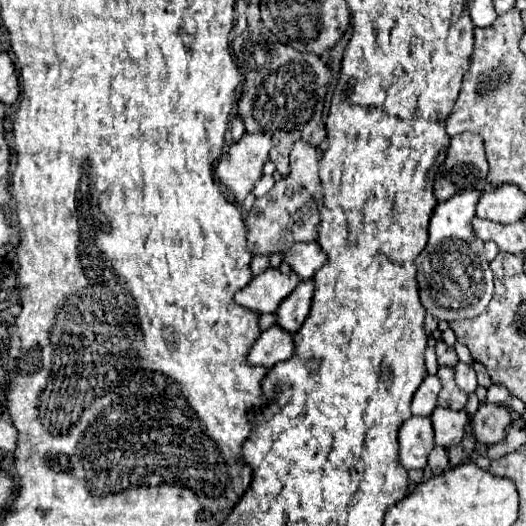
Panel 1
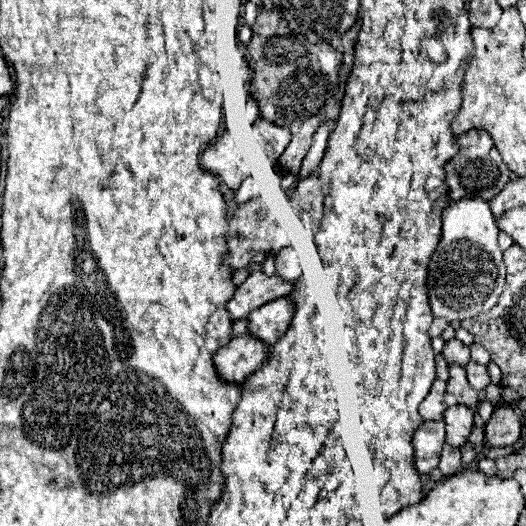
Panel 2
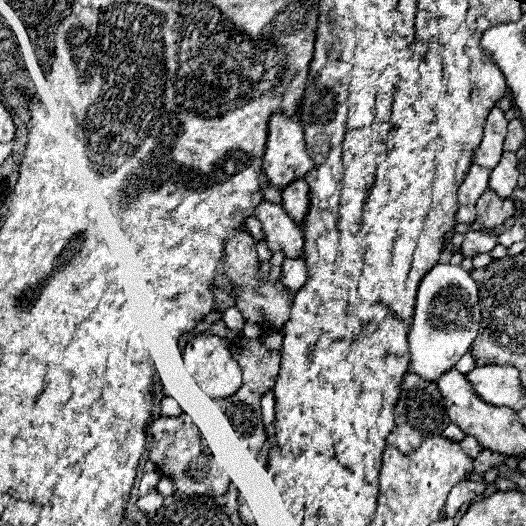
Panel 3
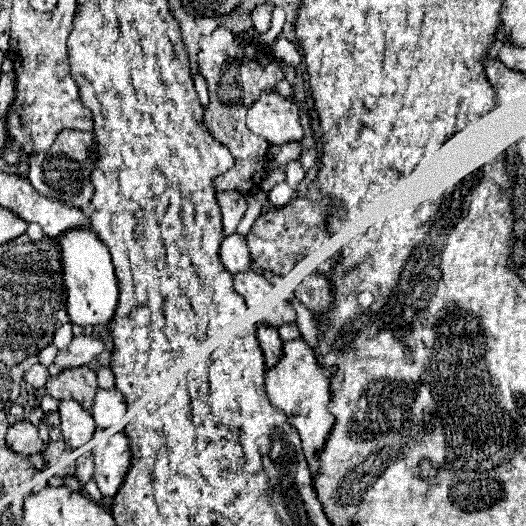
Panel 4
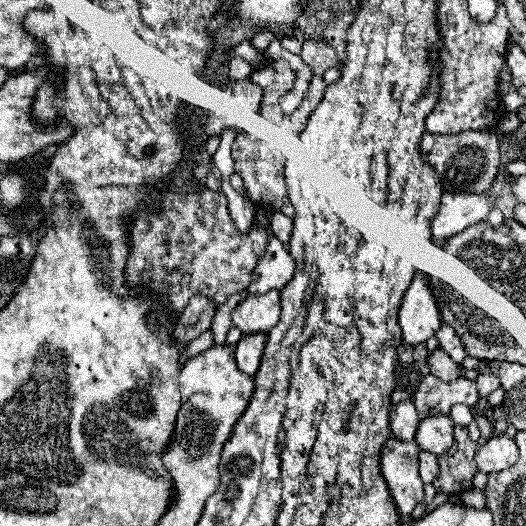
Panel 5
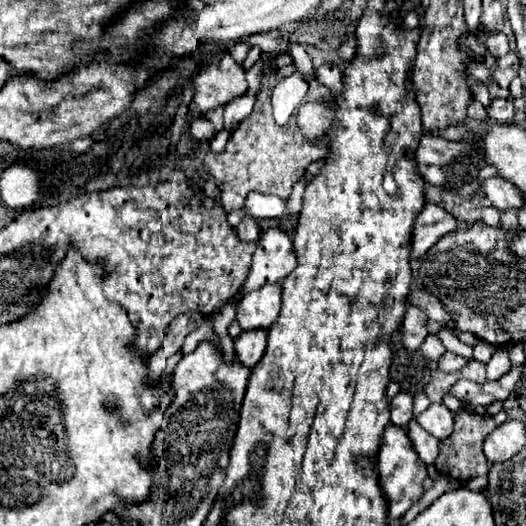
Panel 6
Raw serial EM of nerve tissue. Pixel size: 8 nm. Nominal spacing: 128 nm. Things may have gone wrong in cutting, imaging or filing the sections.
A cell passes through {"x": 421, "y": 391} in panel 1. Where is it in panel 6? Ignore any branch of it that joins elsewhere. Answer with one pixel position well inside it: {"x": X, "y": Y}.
{"x": 402, "y": 405}

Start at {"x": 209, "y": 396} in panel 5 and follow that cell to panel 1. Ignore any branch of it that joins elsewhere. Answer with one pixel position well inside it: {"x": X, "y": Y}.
{"x": 276, "y": 345}

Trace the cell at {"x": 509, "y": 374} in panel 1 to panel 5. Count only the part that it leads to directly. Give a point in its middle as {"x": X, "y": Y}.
{"x": 514, "y": 288}

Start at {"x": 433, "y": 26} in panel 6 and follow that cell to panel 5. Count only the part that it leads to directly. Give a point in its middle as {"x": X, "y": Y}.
{"x": 473, "y": 52}

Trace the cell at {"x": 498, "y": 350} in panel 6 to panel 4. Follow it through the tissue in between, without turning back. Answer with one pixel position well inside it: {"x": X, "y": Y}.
{"x": 37, "y": 377}

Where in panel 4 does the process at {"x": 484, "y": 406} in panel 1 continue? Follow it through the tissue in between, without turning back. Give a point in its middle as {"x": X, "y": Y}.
{"x": 22, "y": 438}

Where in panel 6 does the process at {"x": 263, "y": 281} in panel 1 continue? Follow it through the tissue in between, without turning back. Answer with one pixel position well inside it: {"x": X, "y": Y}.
{"x": 257, "y": 310}

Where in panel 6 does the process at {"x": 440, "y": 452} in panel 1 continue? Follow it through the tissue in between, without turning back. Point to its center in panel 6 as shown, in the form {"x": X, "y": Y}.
{"x": 427, "y": 447}

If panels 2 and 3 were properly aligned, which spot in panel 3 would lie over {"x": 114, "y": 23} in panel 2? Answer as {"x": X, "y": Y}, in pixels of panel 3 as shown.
{"x": 35, "y": 437}

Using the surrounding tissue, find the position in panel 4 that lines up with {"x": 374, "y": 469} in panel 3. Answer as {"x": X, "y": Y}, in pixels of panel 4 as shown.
{"x": 84, "y": 98}

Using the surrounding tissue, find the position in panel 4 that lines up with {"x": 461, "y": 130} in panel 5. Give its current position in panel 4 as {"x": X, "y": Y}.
{"x": 66, "y": 133}

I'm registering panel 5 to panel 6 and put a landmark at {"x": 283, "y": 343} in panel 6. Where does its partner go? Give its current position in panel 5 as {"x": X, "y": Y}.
{"x": 279, "y": 355}

